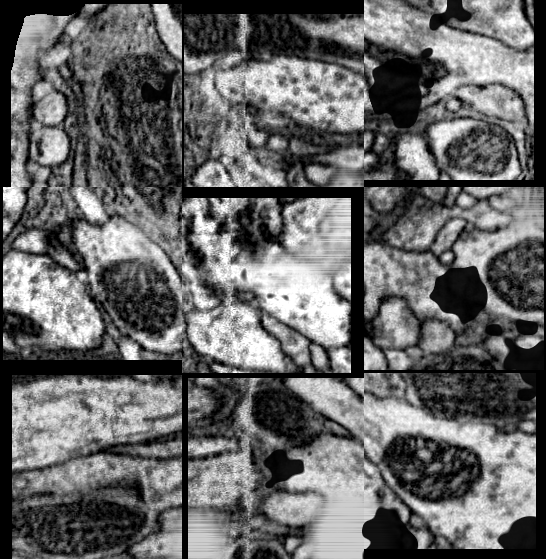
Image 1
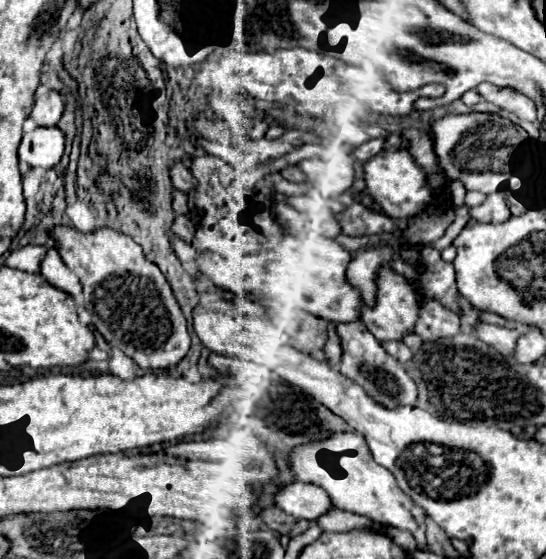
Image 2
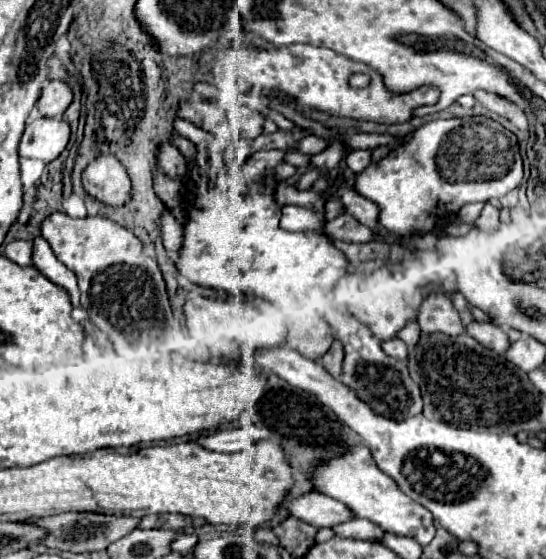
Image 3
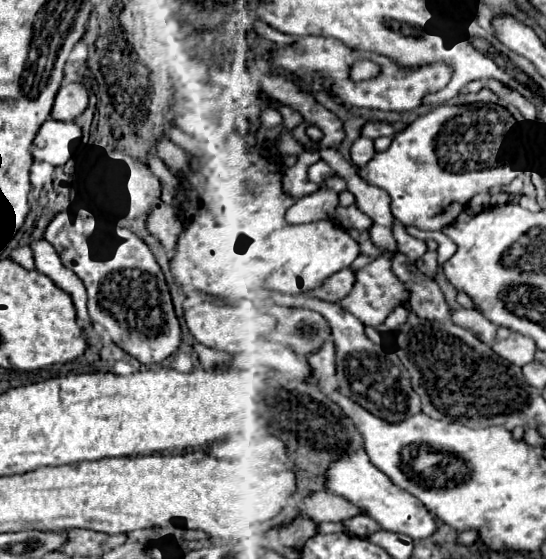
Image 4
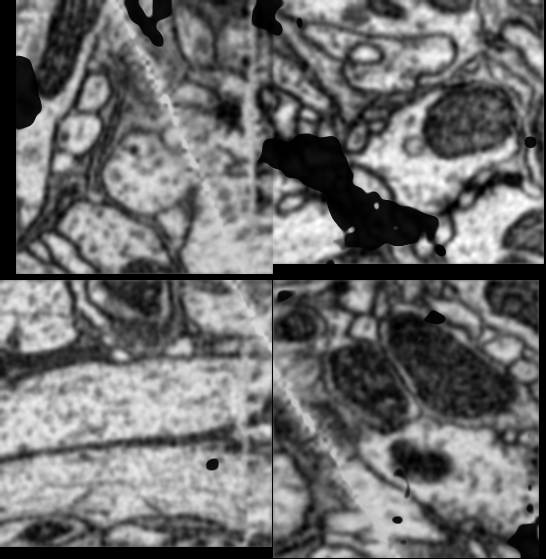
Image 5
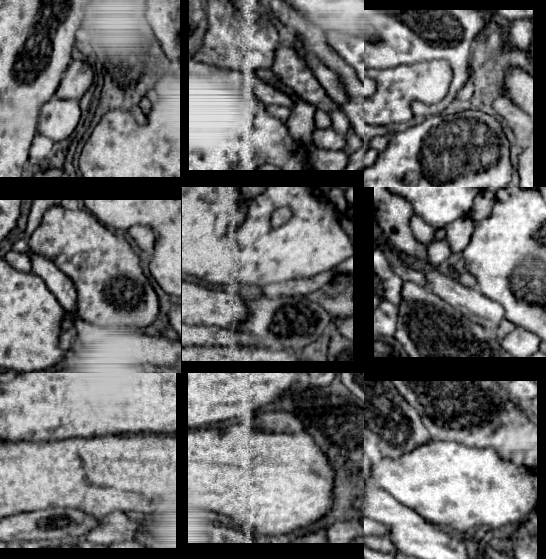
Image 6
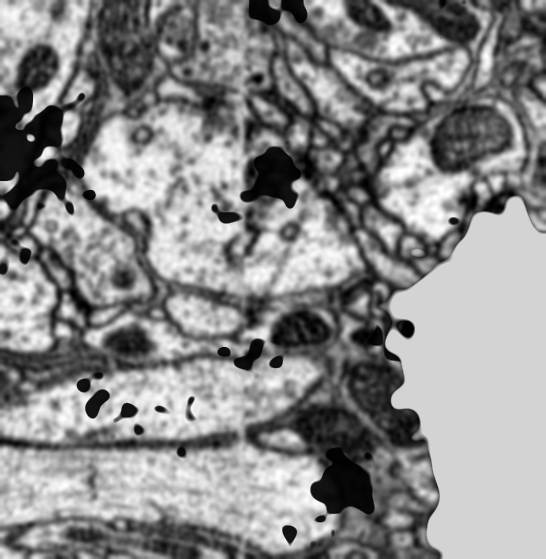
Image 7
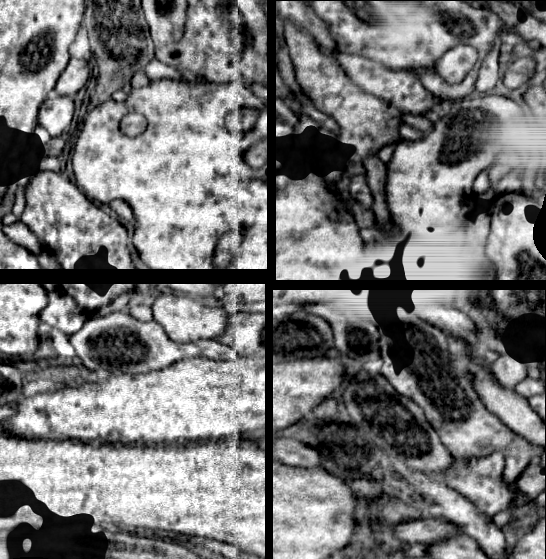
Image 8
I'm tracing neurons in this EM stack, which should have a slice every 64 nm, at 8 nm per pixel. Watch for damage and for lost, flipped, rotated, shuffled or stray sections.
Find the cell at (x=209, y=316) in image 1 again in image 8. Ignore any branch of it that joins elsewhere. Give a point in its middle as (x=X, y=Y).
(x=186, y=320)

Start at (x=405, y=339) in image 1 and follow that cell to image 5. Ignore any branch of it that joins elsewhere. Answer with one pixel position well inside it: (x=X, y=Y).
(x=358, y=295)

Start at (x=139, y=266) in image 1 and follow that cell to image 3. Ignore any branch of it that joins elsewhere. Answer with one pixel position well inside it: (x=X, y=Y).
(x=122, y=290)

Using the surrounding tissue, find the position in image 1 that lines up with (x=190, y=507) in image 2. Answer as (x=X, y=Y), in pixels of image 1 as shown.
(x=196, y=505)

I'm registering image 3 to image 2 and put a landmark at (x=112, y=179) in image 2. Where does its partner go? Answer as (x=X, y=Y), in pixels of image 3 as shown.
(x=108, y=174)

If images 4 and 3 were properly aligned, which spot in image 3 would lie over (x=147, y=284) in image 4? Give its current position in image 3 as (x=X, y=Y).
(x=140, y=278)

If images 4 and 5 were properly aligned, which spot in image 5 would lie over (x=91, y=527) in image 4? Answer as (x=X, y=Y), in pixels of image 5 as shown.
(x=93, y=514)

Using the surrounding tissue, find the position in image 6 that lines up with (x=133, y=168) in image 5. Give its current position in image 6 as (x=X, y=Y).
(x=112, y=157)

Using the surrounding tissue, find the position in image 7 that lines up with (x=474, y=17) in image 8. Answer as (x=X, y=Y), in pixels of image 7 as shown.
(x=472, y=17)

